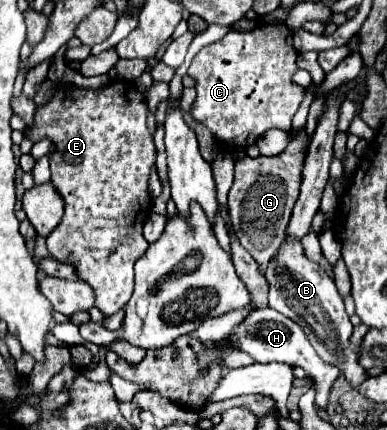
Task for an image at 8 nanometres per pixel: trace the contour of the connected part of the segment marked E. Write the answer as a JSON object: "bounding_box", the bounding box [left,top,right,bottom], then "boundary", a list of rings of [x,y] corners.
{"bounding_box":[23,81,157,315],"boundary":[[[109,81],[107,85],[99,87],[99,89],[87,89],[87,87],[77,87],[77,85],[59,85],[53,93],[53,97],[45,103],[45,105],[39,105],[37,111],[35,111],[35,117],[33,117],[33,123],[25,127],[23,135],[29,137],[33,143],[41,141],[41,139],[51,139],[51,185],[57,189],[57,193],[63,197],[63,203],[65,203],[65,215],[61,219],[61,223],[55,227],[55,231],[47,237],[47,249],[49,249],[49,255],[61,263],[69,263],[75,267],[77,275],[81,281],[85,281],[87,285],[93,287],[93,293],[95,293],[95,307],[103,313],[103,315],[113,315],[117,313],[119,309],[125,307],[125,301],[129,301],[131,293],[133,293],[133,265],[139,257],[143,257],[143,253],[147,251],[149,243],[145,241],[141,229],[143,229],[143,223],[145,219],[151,215],[151,197],[149,197],[149,191],[147,191],[147,181],[149,181],[149,175],[155,167],[155,159],[157,159],[157,147],[153,143],[153,133],[149,131],[147,127],[147,99],[145,99],[145,93],[135,85],[135,83],[121,83],[121,81]]]}

